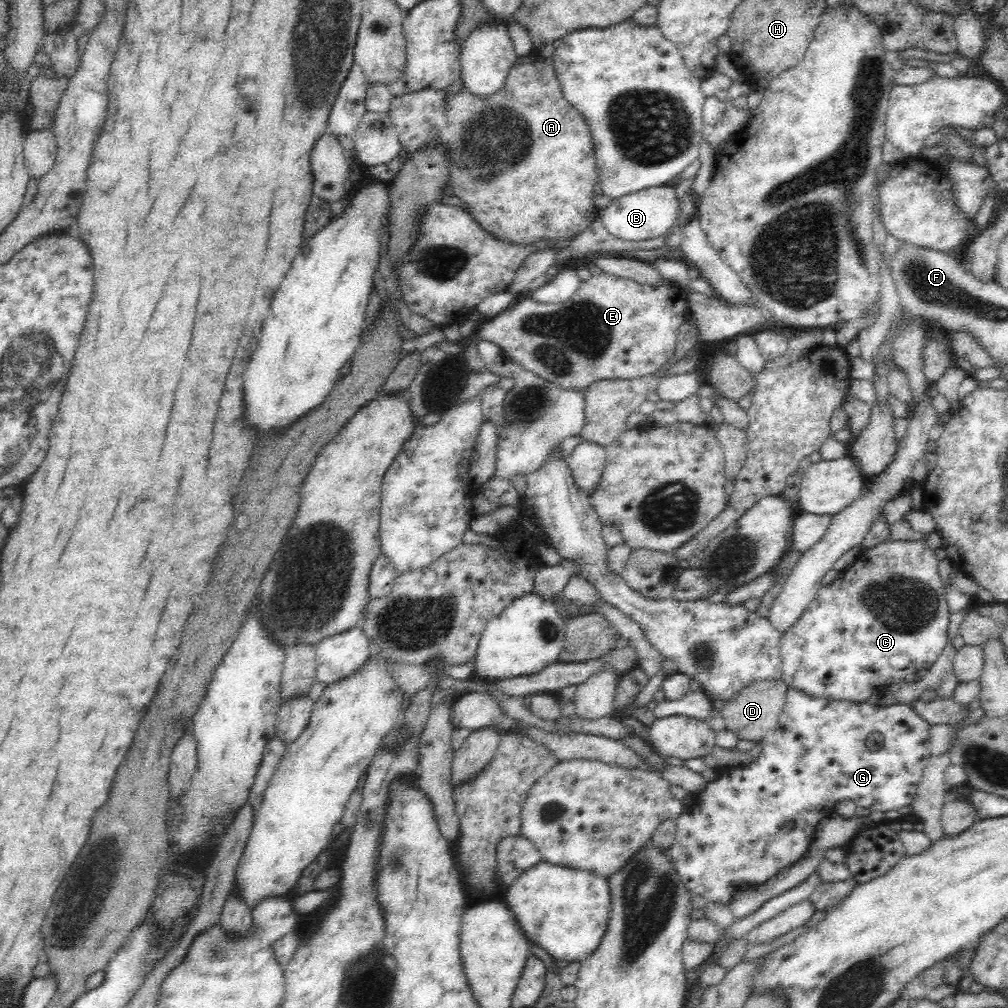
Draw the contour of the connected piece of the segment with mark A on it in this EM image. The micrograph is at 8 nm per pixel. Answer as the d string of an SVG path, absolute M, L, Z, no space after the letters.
M538 52L517 58L503 89L489 97L476 97L460 89L444 103L444 91L424 89L392 96L389 117L399 134L401 146L411 155L436 139L447 148L450 172L447 184L464 201L465 210L488 232L516 244L536 240L574 239L599 216L594 205L594 185L599 182L594 142L582 114L565 98L554 62Z

